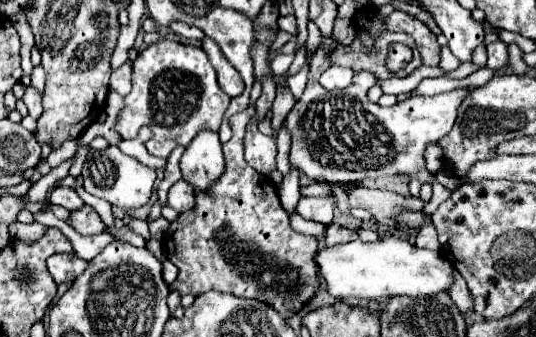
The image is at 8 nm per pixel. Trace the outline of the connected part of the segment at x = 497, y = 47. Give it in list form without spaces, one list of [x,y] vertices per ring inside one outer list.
[[[502,41],[490,43],[486,47],[486,51],[488,51],[488,63],[486,63],[488,69],[502,71],[502,69],[508,67],[508,49],[506,49],[506,43],[502,43]]]

